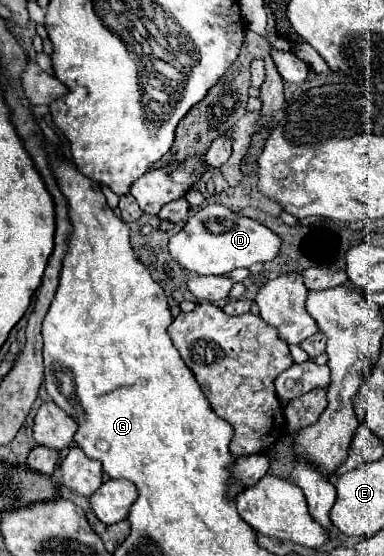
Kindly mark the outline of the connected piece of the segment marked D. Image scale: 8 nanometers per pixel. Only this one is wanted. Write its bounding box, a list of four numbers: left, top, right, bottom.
[168,204,280,274]

